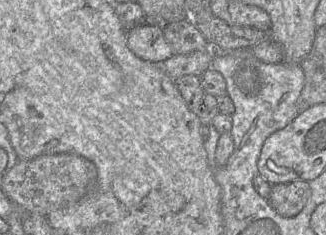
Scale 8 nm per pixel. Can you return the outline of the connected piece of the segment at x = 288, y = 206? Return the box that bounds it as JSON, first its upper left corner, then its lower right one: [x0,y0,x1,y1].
[268,181,310,217]

